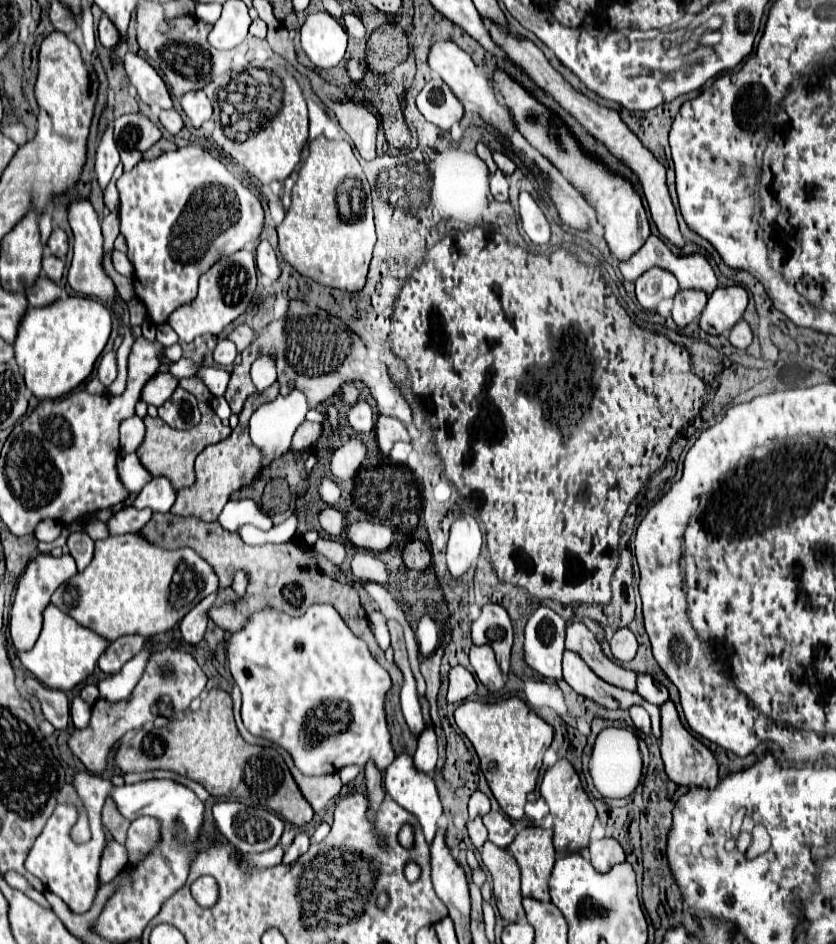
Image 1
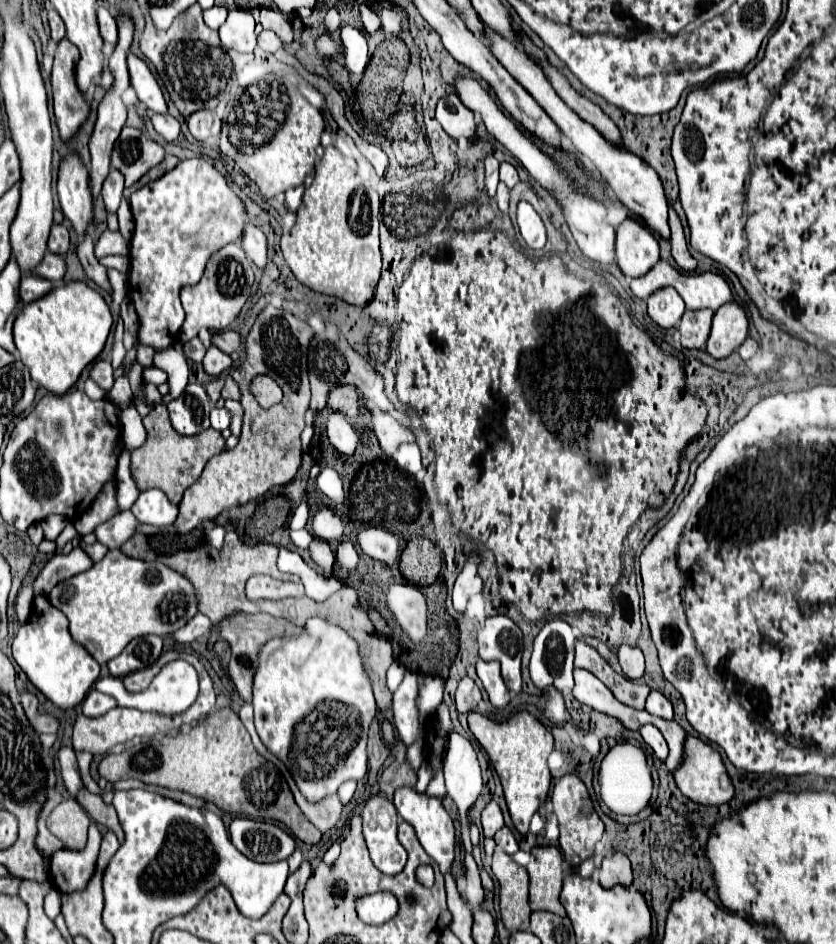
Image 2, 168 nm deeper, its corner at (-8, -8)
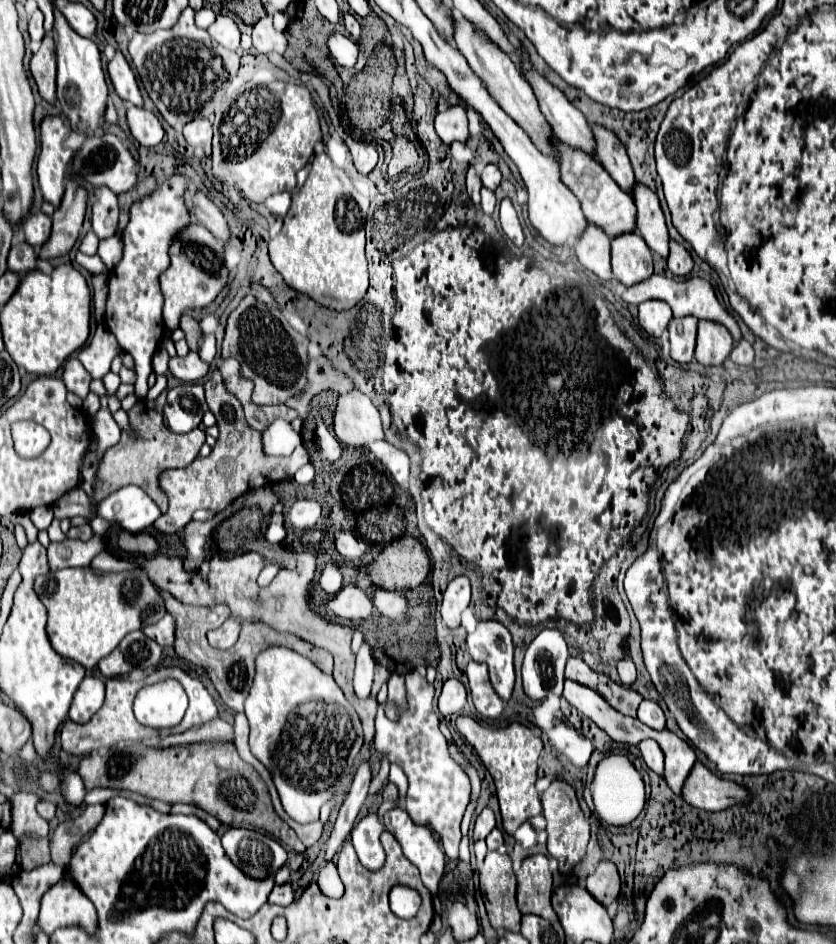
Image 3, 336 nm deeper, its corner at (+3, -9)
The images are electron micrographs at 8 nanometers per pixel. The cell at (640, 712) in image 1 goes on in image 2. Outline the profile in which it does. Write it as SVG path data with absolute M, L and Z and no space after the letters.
M647 723L647 725L643 725L643 727L639 729L639 733L641 733L643 741L655 751L655 755L657 755L661 761L665 761L665 757L667 757L667 743L665 743L661 731L659 731L655 725L649 725L649 723Z

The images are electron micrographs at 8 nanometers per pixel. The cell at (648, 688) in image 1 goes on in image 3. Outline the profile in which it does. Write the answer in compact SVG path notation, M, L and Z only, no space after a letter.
M642 700L640 708L638 708L638 720L642 720L644 724L648 724L654 730L666 728L666 716L664 716L662 708L652 700Z

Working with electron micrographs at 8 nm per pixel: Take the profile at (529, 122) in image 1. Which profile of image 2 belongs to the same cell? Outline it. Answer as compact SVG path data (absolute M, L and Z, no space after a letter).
M635 217L617 227L617 265L625 277L641 277L659 261L659 243Z

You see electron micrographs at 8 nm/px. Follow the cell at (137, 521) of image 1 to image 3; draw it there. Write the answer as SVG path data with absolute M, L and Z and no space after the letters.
M88 524L84 526L72 526L68 532L66 532L66 538L80 538L80 540L90 540L92 536L92 530Z

